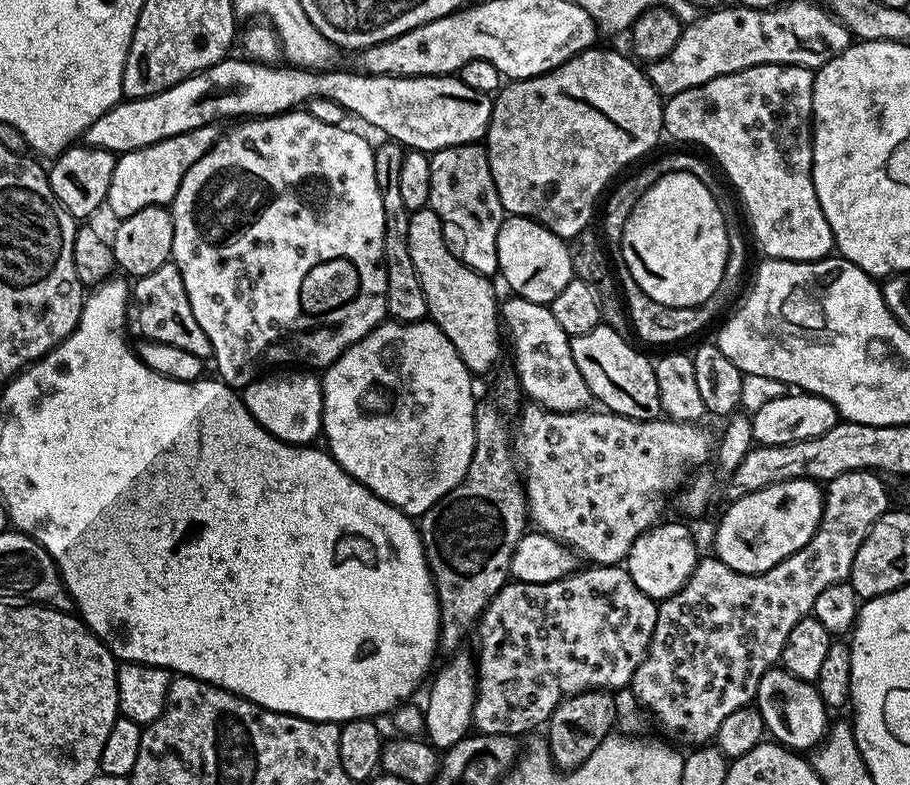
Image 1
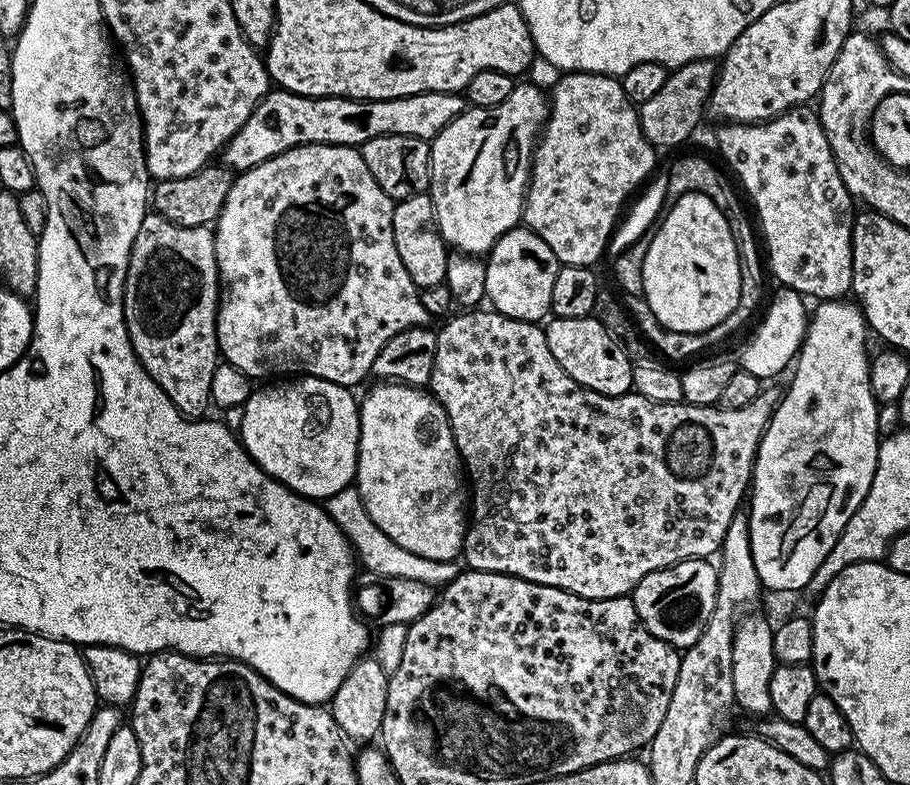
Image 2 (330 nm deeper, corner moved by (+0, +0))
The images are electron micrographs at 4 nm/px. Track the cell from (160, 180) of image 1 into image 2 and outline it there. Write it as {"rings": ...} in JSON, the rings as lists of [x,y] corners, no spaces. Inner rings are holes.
{"rings":[[[269,90],[250,118],[246,118],[242,130],[224,145],[222,164],[239,174],[300,144],[359,146],[370,138],[386,134],[402,134],[431,142],[465,111],[466,100],[460,92],[423,92],[389,100],[351,100],[349,96],[299,96]]]}

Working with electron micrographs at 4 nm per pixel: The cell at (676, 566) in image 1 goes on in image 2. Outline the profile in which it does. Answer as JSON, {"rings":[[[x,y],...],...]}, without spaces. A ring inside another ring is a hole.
{"rings":[[[705,558],[703,560],[683,560],[669,568],[654,570],[654,574],[646,574],[646,578],[638,582],[638,586],[630,595],[646,630],[662,638],[662,642],[666,642],[671,648],[683,650],[694,646],[694,642],[698,642],[698,634],[706,630],[706,622],[710,622],[710,614],[714,614],[717,590],[717,565],[711,559]]]}

